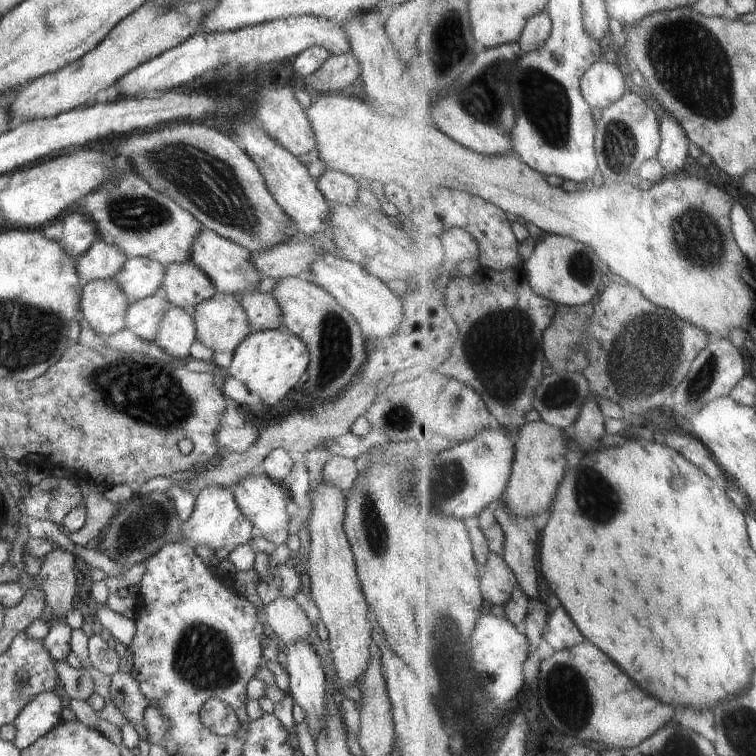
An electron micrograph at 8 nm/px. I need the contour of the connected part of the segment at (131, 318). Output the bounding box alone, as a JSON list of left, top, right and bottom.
[126,296,169,343]

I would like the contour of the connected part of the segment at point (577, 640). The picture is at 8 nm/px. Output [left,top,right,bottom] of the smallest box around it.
[545,606,586,650]

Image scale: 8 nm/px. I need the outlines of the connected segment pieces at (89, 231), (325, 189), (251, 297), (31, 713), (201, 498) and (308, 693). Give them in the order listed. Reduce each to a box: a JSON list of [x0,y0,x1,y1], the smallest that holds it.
[[57,213,98,259],[317,168,360,206],[238,290,284,333],[12,691,64,751],[175,485,257,551],[282,641,325,738]]

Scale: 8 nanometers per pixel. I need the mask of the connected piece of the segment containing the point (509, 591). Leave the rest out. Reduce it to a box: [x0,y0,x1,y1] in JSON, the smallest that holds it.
[482,551,519,605]

